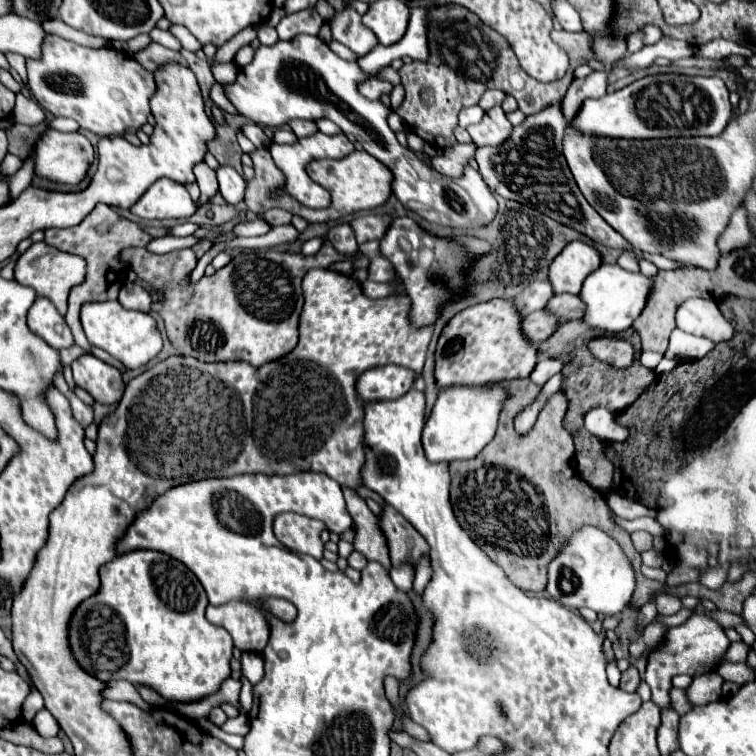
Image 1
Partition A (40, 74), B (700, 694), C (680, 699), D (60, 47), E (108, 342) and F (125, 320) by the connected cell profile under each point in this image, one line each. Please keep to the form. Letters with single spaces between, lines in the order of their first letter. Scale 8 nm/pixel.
A D
B
C
E F

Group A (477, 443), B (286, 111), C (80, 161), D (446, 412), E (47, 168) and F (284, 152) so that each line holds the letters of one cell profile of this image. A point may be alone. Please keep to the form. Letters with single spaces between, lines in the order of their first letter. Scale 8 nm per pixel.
A D
B
C E
F

